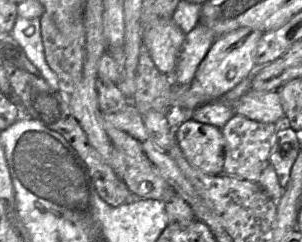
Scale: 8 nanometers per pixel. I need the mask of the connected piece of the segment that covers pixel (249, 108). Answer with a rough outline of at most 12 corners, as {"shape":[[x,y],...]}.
{"shape":[[249,90],[234,114],[261,123],[285,119],[277,90]]}

